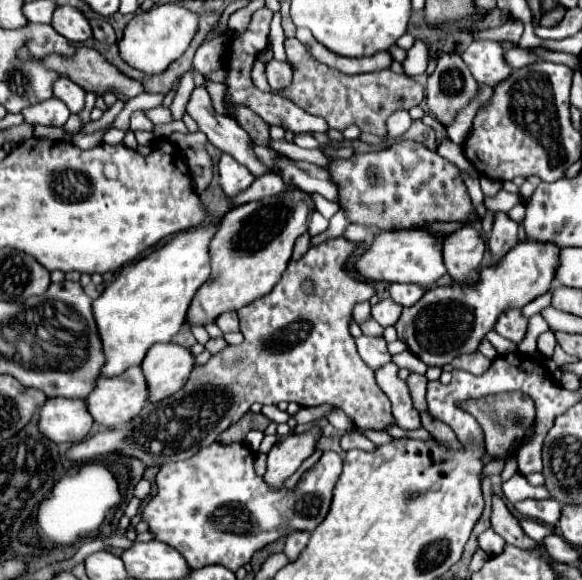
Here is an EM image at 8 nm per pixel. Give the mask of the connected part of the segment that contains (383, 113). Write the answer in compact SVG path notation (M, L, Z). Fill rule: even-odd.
M288 38L284 42L284 48L288 62L294 68L294 78L290 86L286 86L280 92L280 96L288 98L308 114L324 118L328 128L334 128L338 132L344 132L348 126L356 124L362 132L370 132L374 136L386 136L386 118L396 110L408 110L420 106L424 98L422 84L418 84L406 74L396 74L390 68L370 74L346 76L312 58L312 54L296 38Z

